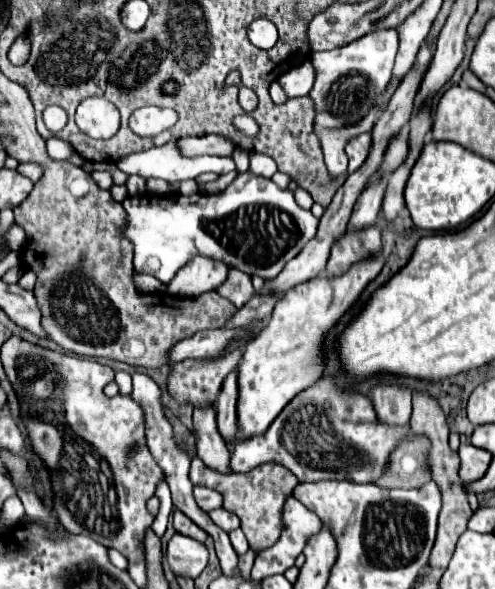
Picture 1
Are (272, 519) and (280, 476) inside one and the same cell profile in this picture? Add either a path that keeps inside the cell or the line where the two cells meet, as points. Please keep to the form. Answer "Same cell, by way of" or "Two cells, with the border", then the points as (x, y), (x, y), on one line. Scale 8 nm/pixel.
Same cell, by way of (275, 504)

